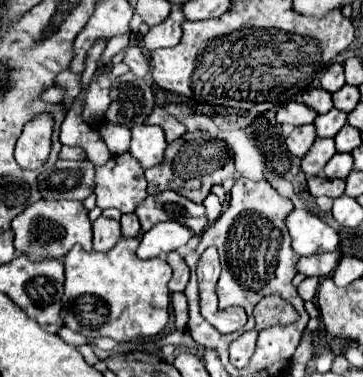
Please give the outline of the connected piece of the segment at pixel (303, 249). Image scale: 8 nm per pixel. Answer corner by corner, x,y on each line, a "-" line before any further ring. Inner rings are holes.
295,208
287,216
291,246
299,256
311,256
337,250
337,232
315,214

